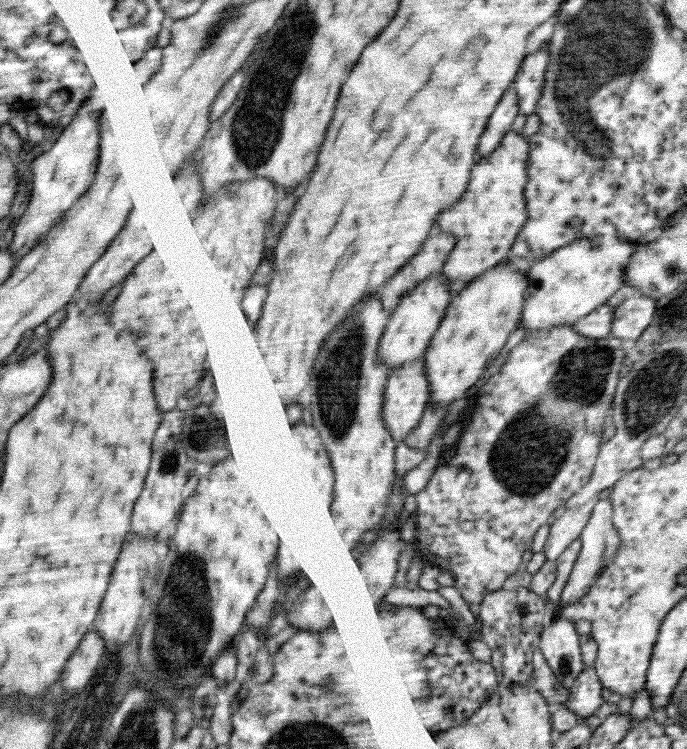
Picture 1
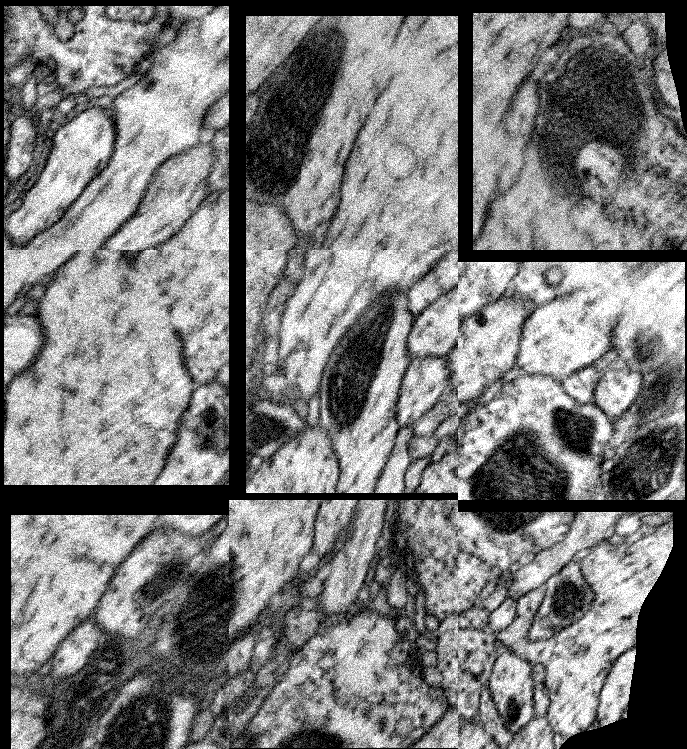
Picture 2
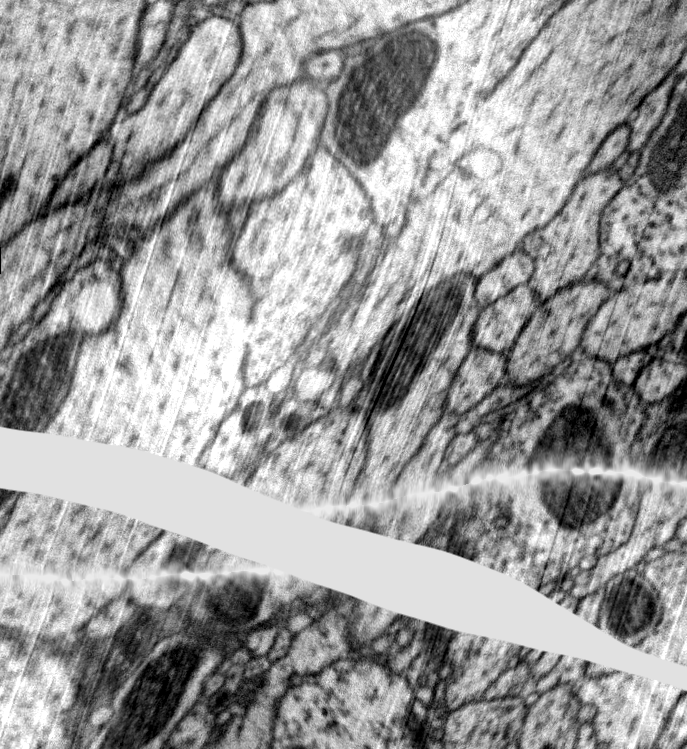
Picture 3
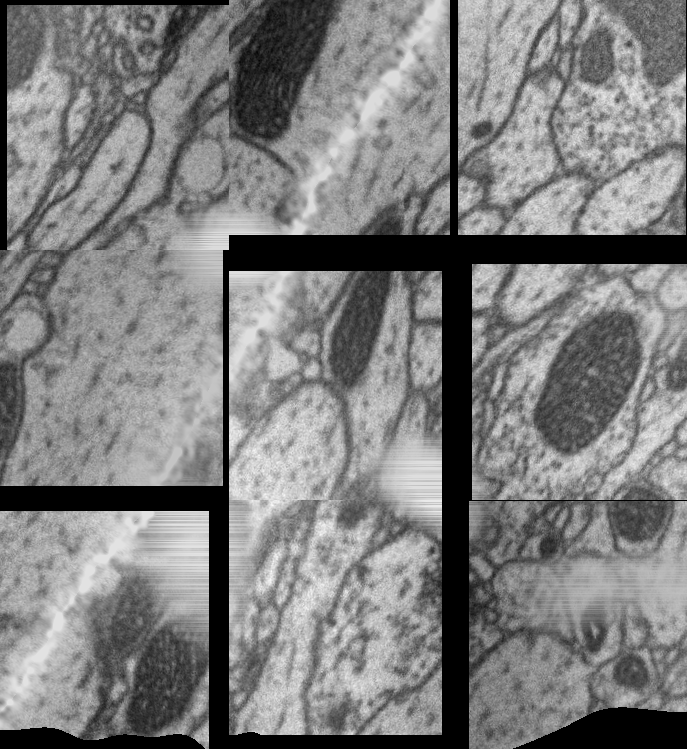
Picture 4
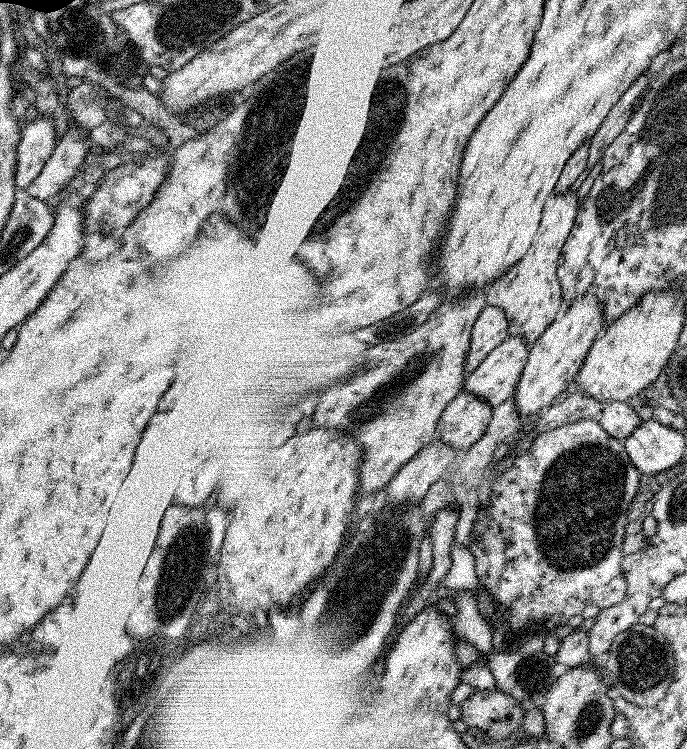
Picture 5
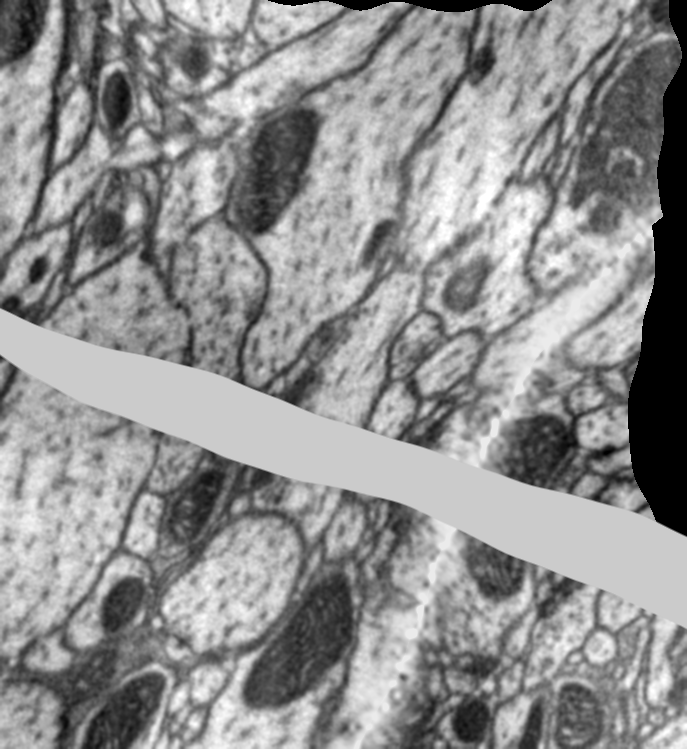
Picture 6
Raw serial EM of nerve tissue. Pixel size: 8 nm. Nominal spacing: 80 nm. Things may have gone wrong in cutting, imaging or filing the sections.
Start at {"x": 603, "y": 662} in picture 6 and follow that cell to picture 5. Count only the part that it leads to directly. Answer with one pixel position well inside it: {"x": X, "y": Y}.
{"x": 684, "y": 589}

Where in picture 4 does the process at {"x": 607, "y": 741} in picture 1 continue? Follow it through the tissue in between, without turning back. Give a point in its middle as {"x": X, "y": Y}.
{"x": 679, "y": 679}

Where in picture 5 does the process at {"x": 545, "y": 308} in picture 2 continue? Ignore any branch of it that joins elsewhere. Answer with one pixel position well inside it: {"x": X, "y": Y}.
{"x": 629, "y": 353}

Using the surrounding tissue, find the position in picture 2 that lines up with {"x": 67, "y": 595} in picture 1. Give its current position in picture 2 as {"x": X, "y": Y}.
{"x": 59, "y": 597}

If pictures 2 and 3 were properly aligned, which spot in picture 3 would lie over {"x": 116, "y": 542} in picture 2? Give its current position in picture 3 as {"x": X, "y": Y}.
{"x": 124, "y": 550}

